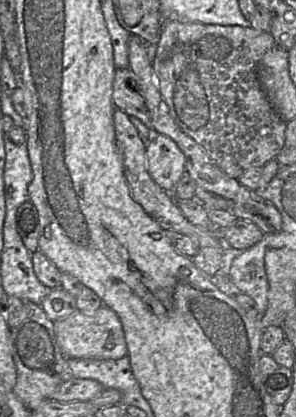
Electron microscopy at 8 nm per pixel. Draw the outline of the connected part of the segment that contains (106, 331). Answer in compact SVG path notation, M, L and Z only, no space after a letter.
M102 305L93 315L84 315L79 310L54 322L54 331L60 350L66 359L117 360L128 355L122 322L109 307Z

